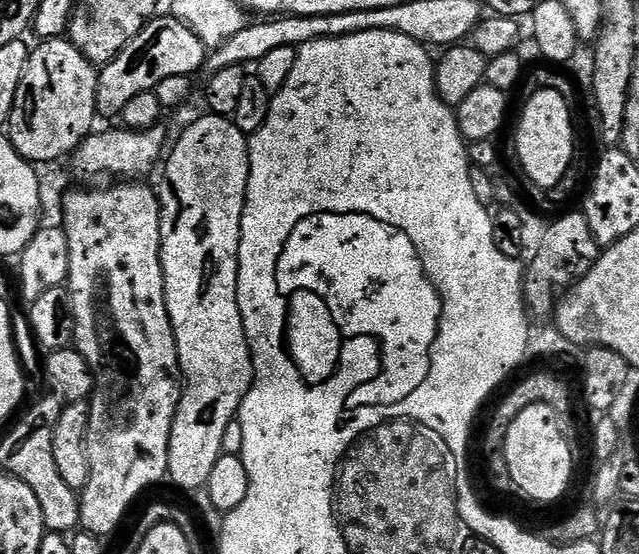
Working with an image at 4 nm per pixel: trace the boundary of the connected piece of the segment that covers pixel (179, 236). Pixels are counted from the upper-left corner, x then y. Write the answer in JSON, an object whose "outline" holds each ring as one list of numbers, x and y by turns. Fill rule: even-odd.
{"outline":[[206,116,197,118,176,139,175,146,173,141,162,166,163,186,157,189,163,286,179,352,181,377,185,382,183,397,179,401,171,428,167,471,169,481,177,488,199,490,206,486,209,471,213,471,213,463,217,463,217,459,223,456,225,430,231,421,238,418,241,403,255,379,255,369,251,366,251,348,237,303,241,219,249,187,251,146,248,134,242,133,232,118]]}

